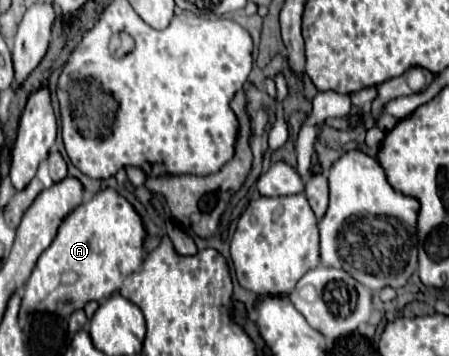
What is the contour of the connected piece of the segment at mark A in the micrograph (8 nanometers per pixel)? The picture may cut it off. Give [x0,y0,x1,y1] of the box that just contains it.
[19,191,143,319]

